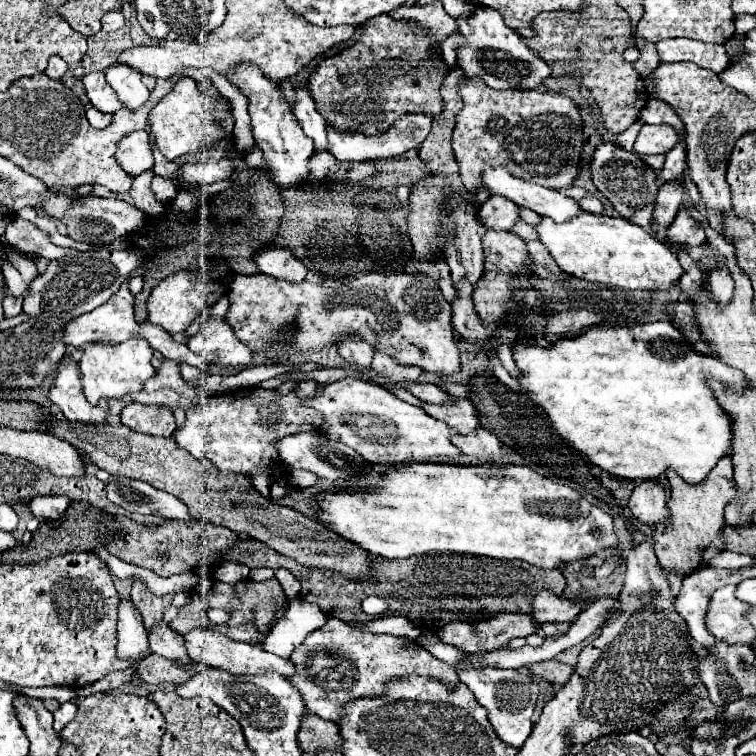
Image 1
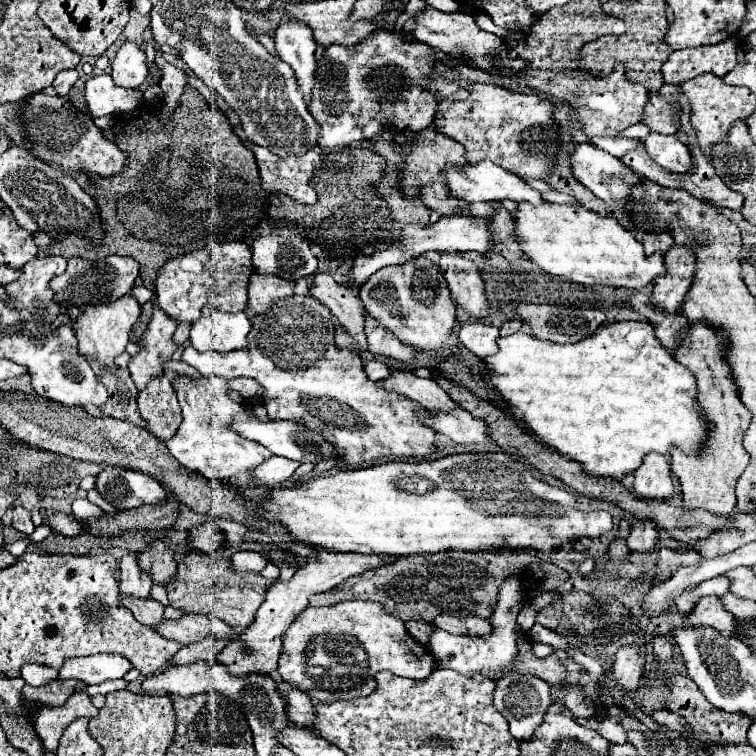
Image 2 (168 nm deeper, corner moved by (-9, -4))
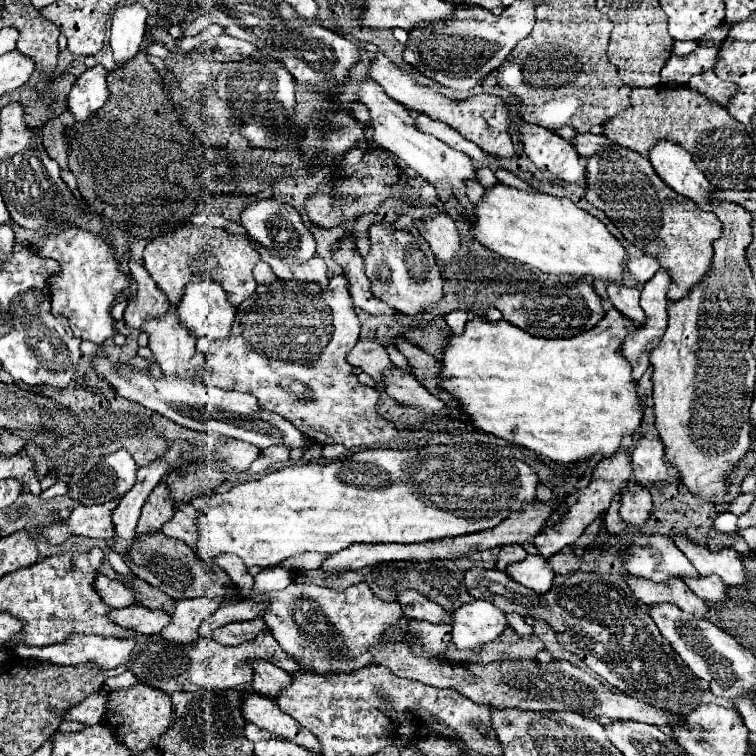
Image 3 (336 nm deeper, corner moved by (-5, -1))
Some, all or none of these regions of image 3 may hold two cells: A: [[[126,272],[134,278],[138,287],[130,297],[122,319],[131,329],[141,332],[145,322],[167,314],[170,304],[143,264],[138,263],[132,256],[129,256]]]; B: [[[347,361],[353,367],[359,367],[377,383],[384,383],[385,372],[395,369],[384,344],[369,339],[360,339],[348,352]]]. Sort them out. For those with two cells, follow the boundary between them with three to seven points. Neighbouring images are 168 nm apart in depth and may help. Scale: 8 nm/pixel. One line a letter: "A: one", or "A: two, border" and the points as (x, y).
A: one
B: one

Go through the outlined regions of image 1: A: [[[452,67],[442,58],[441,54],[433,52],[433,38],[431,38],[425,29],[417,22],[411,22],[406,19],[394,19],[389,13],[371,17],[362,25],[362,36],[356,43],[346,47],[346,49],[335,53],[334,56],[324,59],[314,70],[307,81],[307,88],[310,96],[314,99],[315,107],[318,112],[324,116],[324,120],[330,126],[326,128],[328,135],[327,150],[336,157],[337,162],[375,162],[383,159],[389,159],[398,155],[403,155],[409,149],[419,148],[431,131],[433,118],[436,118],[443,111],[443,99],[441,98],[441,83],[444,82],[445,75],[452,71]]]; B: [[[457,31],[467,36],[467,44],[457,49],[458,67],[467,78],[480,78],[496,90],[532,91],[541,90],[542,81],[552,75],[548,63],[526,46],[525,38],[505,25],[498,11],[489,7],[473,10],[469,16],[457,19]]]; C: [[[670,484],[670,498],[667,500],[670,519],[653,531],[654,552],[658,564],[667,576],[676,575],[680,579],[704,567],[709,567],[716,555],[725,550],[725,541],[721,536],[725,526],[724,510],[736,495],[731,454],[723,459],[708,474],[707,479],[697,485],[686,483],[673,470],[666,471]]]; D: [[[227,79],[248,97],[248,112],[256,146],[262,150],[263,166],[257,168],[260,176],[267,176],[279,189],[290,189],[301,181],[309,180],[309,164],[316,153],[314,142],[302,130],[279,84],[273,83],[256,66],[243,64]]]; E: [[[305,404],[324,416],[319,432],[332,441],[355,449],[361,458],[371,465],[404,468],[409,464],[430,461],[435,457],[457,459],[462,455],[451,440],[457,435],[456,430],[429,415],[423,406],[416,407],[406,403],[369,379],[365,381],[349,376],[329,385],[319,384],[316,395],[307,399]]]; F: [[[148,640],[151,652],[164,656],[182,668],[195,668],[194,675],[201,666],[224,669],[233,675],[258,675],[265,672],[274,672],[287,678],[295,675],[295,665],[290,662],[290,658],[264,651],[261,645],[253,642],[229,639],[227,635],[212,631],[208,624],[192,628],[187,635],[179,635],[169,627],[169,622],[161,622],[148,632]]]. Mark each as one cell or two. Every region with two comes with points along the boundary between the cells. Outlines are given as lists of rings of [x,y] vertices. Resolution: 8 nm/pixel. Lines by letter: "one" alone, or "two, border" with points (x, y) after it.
A: two, border (433, 117), (422, 112), (408, 112), (385, 131), (374, 135), (330, 127)
B: one
C: one
D: one
E: one
F: two, border (183, 635), (188, 655), (201, 665)

